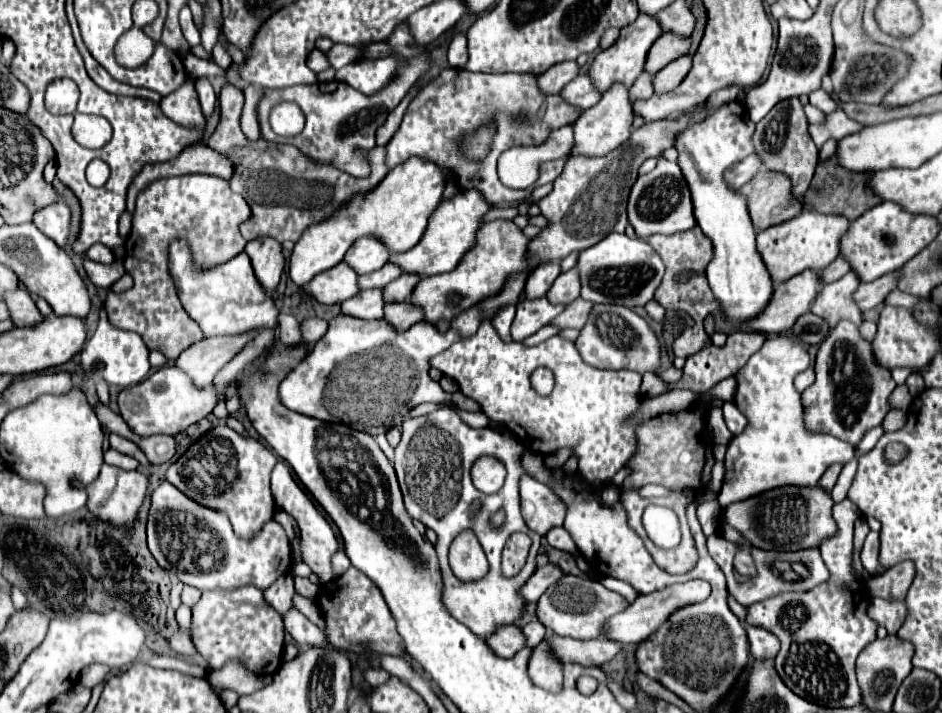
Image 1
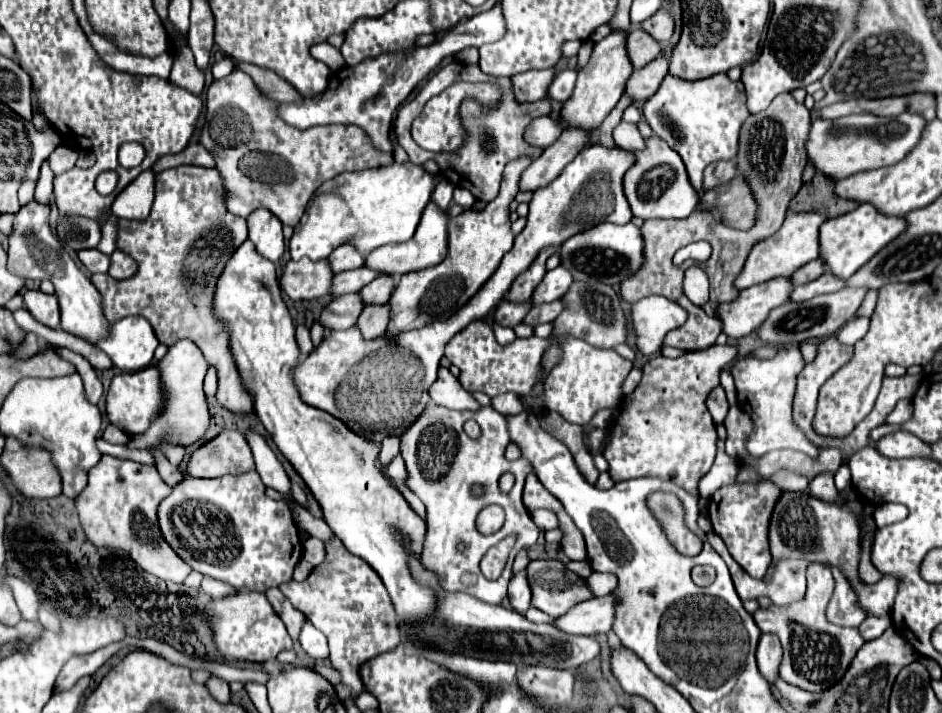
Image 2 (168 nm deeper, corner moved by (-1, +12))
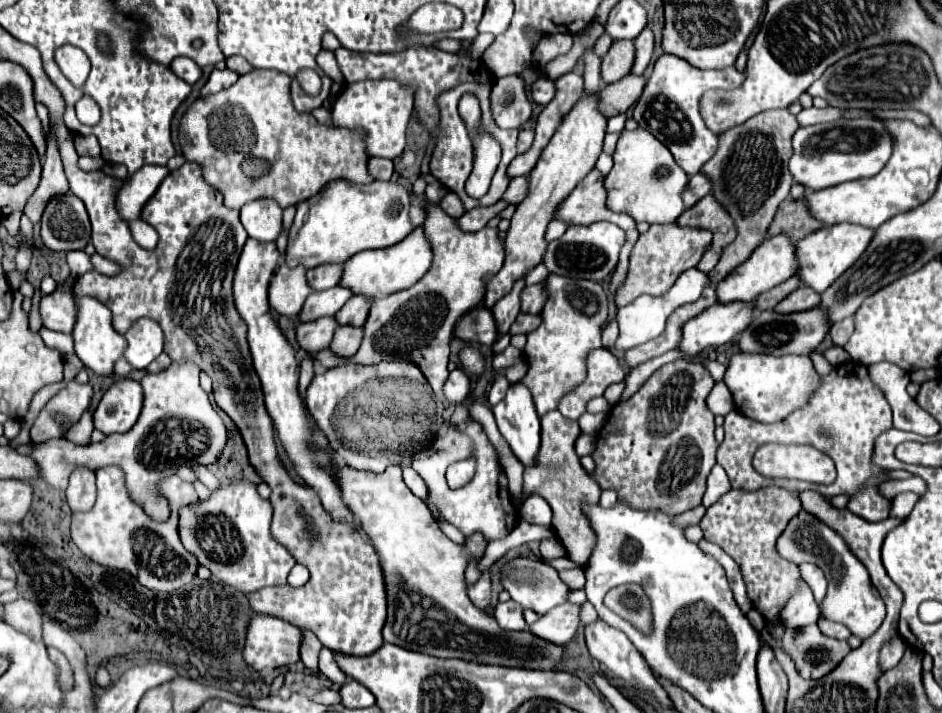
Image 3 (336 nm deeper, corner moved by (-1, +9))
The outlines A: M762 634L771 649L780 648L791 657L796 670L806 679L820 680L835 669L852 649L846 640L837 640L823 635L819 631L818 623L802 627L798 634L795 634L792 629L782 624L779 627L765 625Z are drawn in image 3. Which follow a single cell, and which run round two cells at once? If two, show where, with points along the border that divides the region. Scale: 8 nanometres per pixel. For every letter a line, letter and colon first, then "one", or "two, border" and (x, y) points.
A: one

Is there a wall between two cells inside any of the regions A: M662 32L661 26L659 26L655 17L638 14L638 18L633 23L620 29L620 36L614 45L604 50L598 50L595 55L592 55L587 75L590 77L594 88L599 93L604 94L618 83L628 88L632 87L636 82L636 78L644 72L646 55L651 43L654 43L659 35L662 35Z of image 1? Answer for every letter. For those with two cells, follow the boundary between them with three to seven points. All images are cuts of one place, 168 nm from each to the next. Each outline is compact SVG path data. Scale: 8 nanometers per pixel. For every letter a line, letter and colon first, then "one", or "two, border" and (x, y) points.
A: one

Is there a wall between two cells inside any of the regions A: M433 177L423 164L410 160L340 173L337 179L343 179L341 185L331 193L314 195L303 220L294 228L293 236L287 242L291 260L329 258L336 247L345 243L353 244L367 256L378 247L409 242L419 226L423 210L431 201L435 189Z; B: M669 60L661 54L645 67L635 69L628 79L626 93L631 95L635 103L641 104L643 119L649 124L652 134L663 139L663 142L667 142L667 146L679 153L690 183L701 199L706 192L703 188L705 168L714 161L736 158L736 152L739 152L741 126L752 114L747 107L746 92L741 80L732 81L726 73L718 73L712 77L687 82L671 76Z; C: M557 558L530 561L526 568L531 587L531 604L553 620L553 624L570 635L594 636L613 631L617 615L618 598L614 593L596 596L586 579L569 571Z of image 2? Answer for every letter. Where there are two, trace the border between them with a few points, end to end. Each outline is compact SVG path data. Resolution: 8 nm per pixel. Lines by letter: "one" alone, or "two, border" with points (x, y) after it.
A: one
B: two, border (669, 74), (659, 83), (658, 89), (646, 101), (640, 103)
C: two, border (596, 596), (578, 602), (553, 621)

